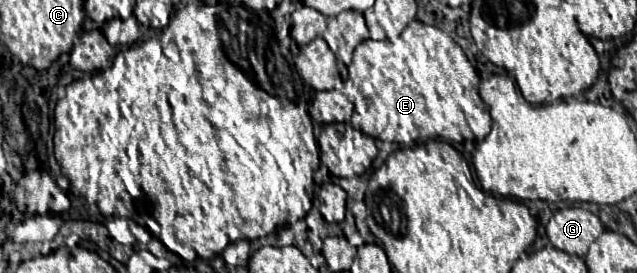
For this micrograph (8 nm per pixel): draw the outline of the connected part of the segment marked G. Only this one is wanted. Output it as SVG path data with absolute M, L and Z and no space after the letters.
M580 207L556 211L545 226L545 234L556 249L578 257L586 257L590 243L598 239L602 231L604 225L600 219Z

